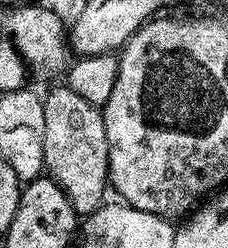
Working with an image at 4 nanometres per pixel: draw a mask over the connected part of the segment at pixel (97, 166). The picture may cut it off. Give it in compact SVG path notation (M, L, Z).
M60 86L48 96L42 97L45 124L43 126L43 159L42 167L47 167L46 175L58 184L67 200L75 207L76 213L90 214L104 203L103 188L108 187L107 179L107 139L103 129L103 115L96 105L90 104L81 94L72 88Z

